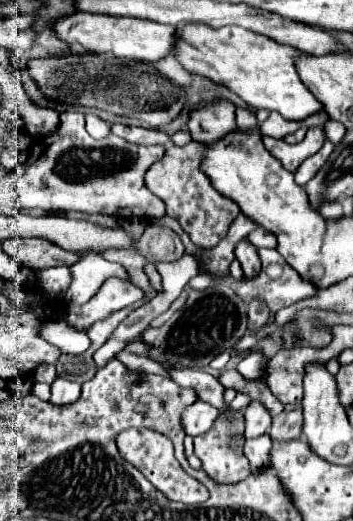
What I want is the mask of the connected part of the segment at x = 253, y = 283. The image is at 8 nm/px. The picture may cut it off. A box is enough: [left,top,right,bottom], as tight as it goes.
[233,250,315,314]

